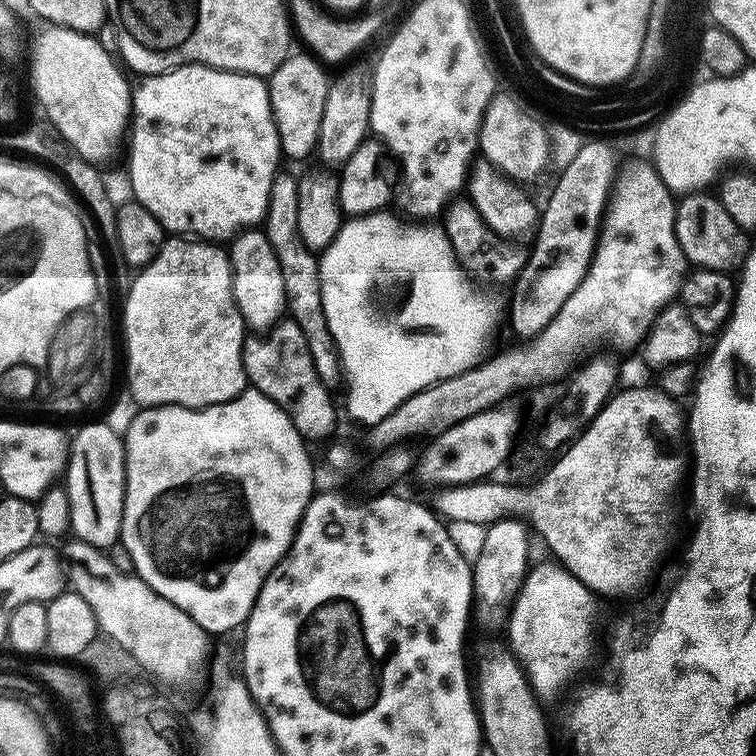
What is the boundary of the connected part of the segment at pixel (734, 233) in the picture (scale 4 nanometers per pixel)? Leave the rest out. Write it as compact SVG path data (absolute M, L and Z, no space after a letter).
M688 194L679 201L676 210L676 237L689 265L711 272L732 274L743 269L748 258L750 236L740 229L734 218L730 218L715 195L708 195L712 194Z

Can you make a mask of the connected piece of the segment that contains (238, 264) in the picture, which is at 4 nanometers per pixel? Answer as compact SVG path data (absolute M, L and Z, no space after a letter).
M245 230L230 244L232 289L238 310L249 329L273 327L285 315L288 299L282 286L282 270L267 236L260 230Z

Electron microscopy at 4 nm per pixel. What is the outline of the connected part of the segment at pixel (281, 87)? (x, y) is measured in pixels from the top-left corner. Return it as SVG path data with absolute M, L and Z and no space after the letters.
M311 54L304 56L289 55L287 60L282 61L273 70L270 79L267 81L268 97L272 103L272 117L276 120L276 129L280 139L280 150L285 157L292 160L300 160L303 156L308 156L317 151L320 142L320 127L322 126L322 110L326 110L326 94L330 83L329 73L325 65Z

